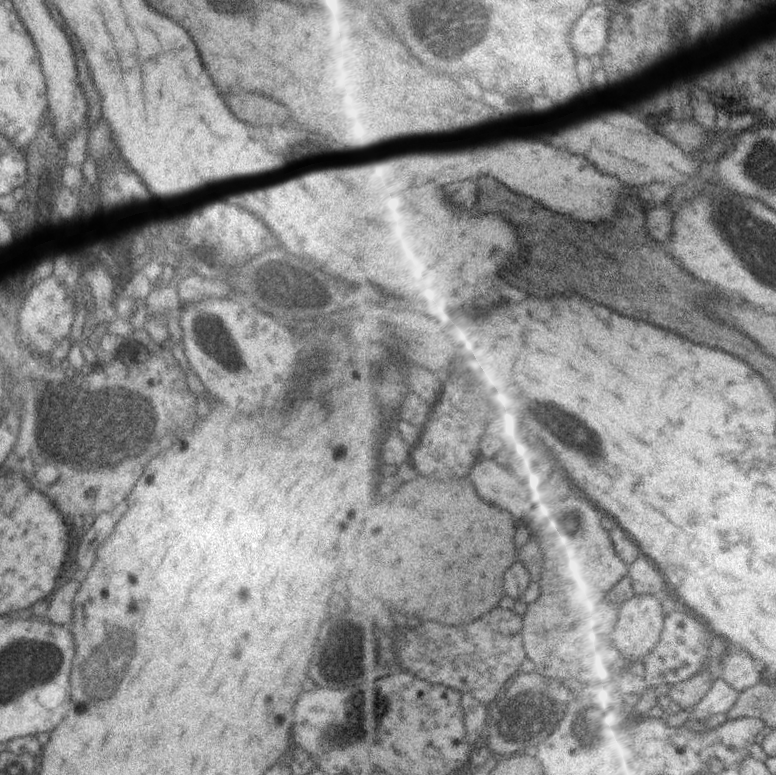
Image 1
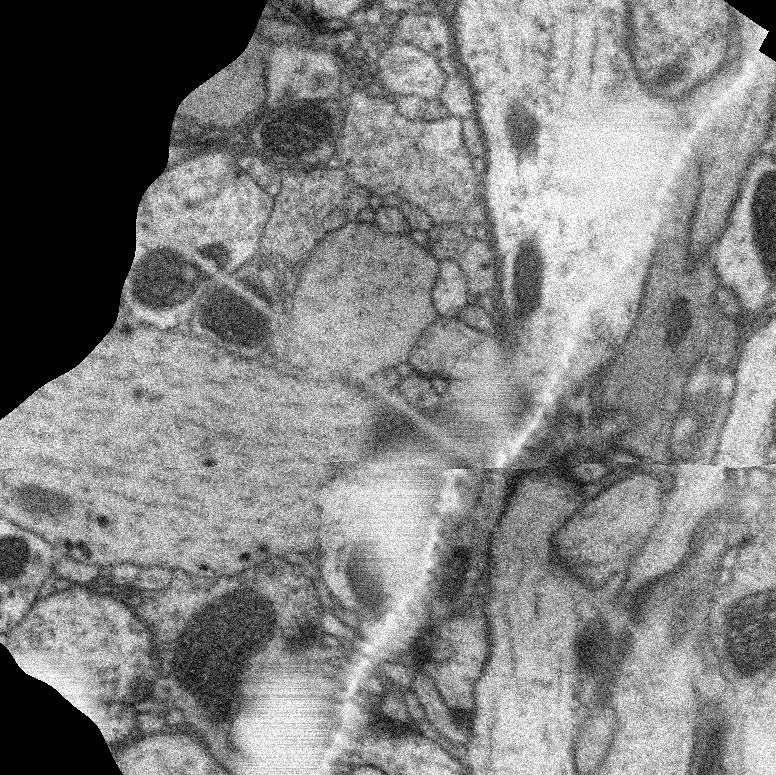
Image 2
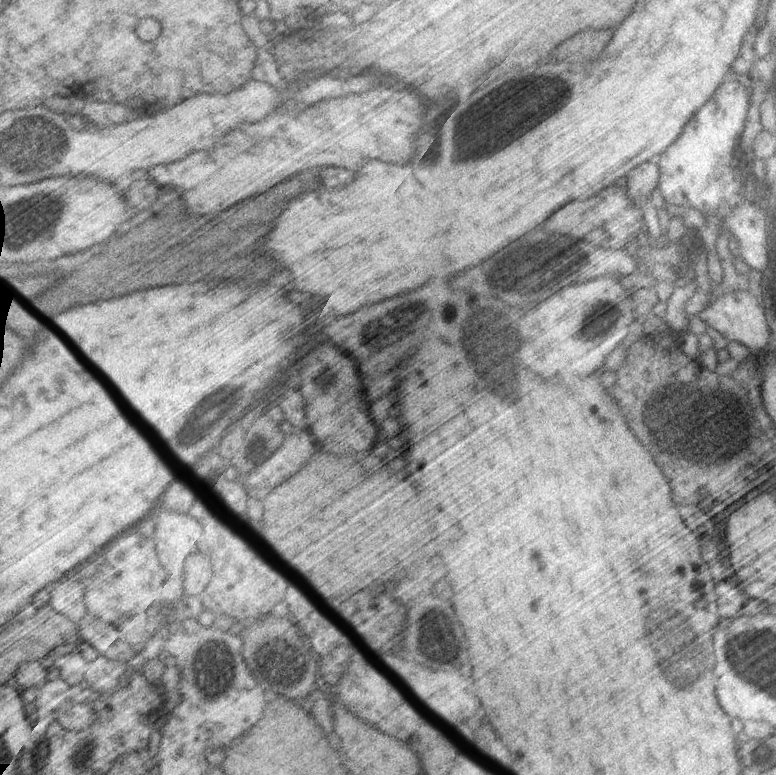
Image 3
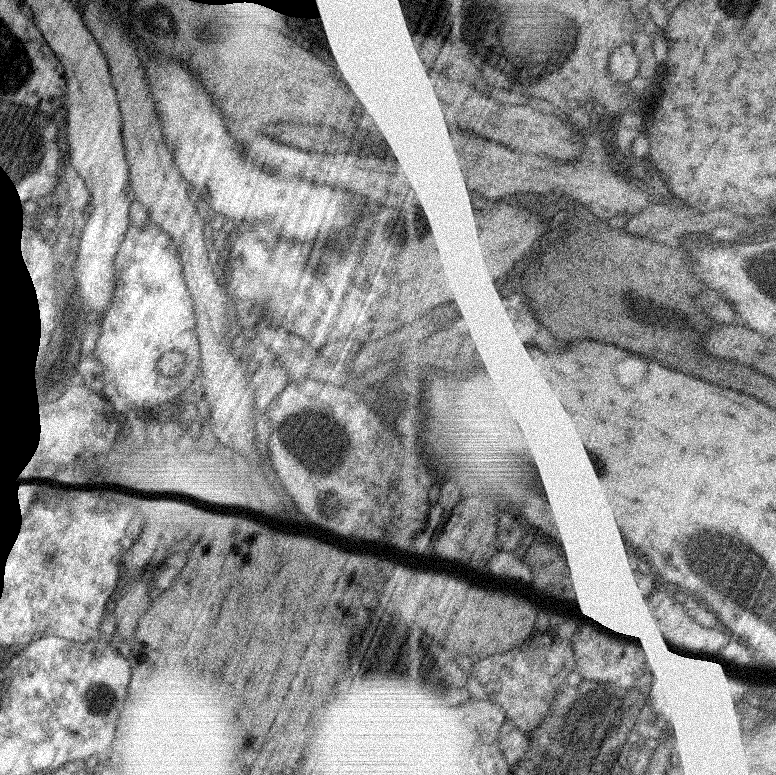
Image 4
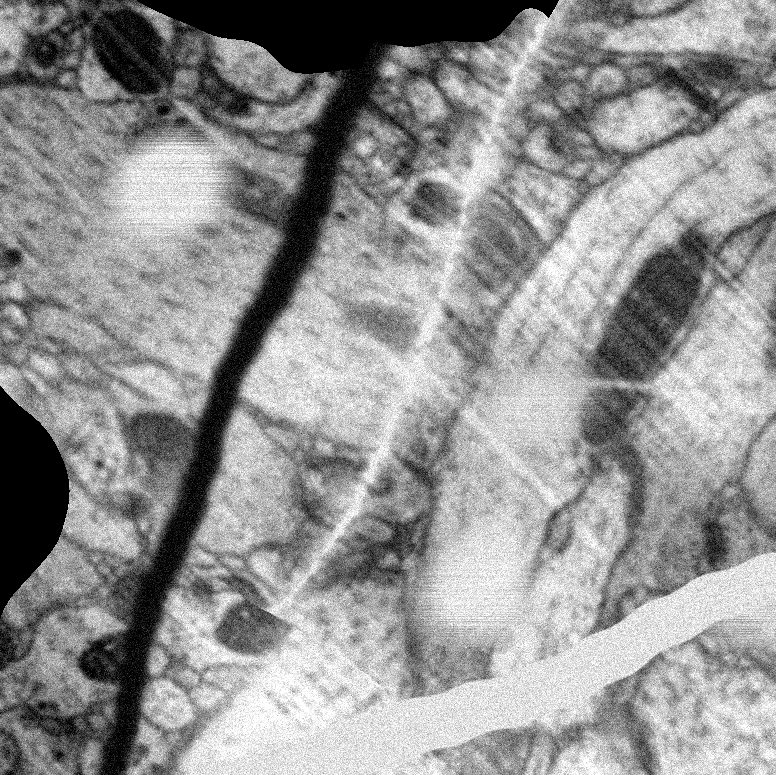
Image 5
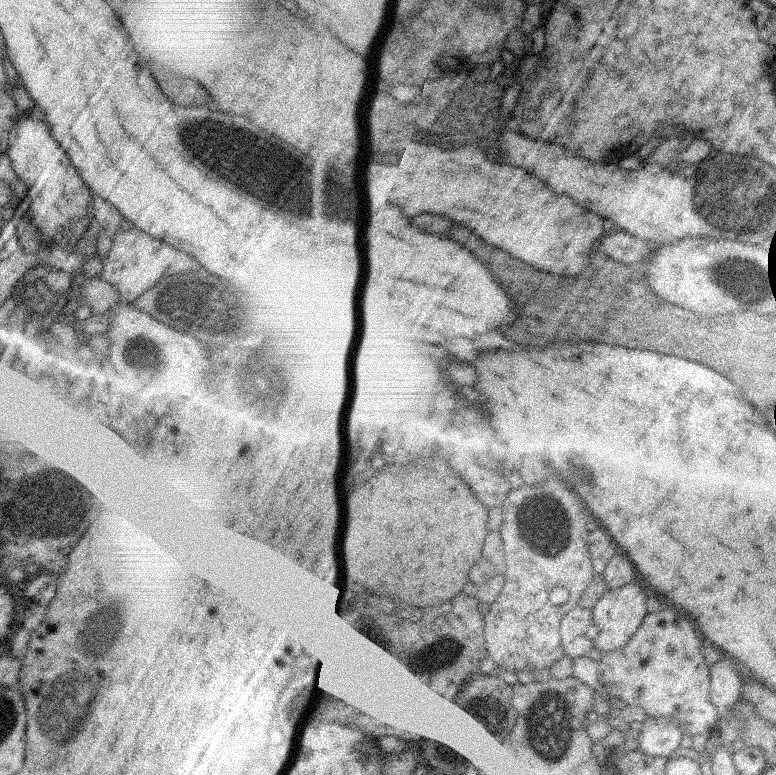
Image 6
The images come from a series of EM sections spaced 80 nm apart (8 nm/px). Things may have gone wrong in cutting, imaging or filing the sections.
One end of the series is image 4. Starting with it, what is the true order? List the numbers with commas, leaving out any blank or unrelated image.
4, 2, 1, 3, 6, 5

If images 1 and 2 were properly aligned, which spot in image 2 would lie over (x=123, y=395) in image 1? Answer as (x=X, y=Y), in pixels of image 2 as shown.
(x=265, y=634)

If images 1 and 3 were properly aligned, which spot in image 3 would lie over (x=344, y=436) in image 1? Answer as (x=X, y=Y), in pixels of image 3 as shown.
(x=452, y=416)

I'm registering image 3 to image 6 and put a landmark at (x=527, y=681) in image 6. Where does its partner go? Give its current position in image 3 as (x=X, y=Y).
(x=239, y=625)

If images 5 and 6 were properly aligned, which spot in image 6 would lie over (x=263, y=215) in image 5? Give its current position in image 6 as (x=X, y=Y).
(x=127, y=620)

